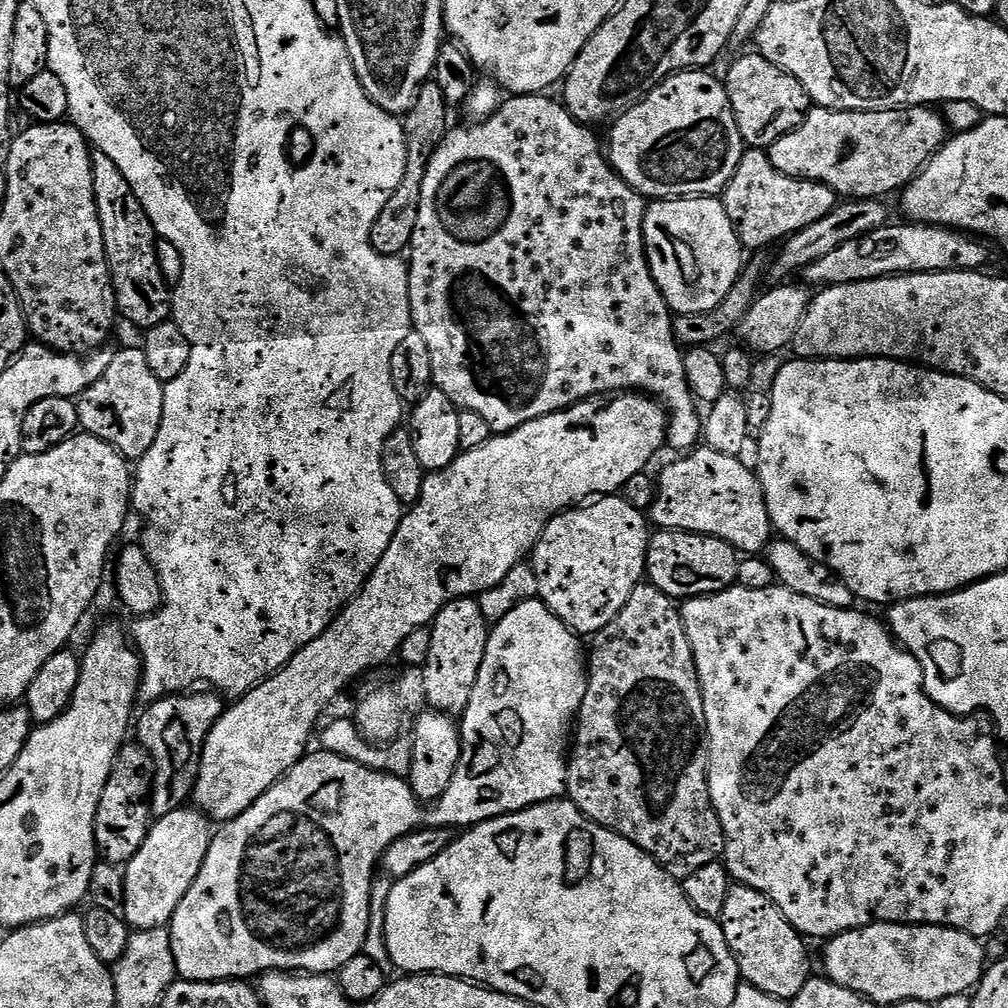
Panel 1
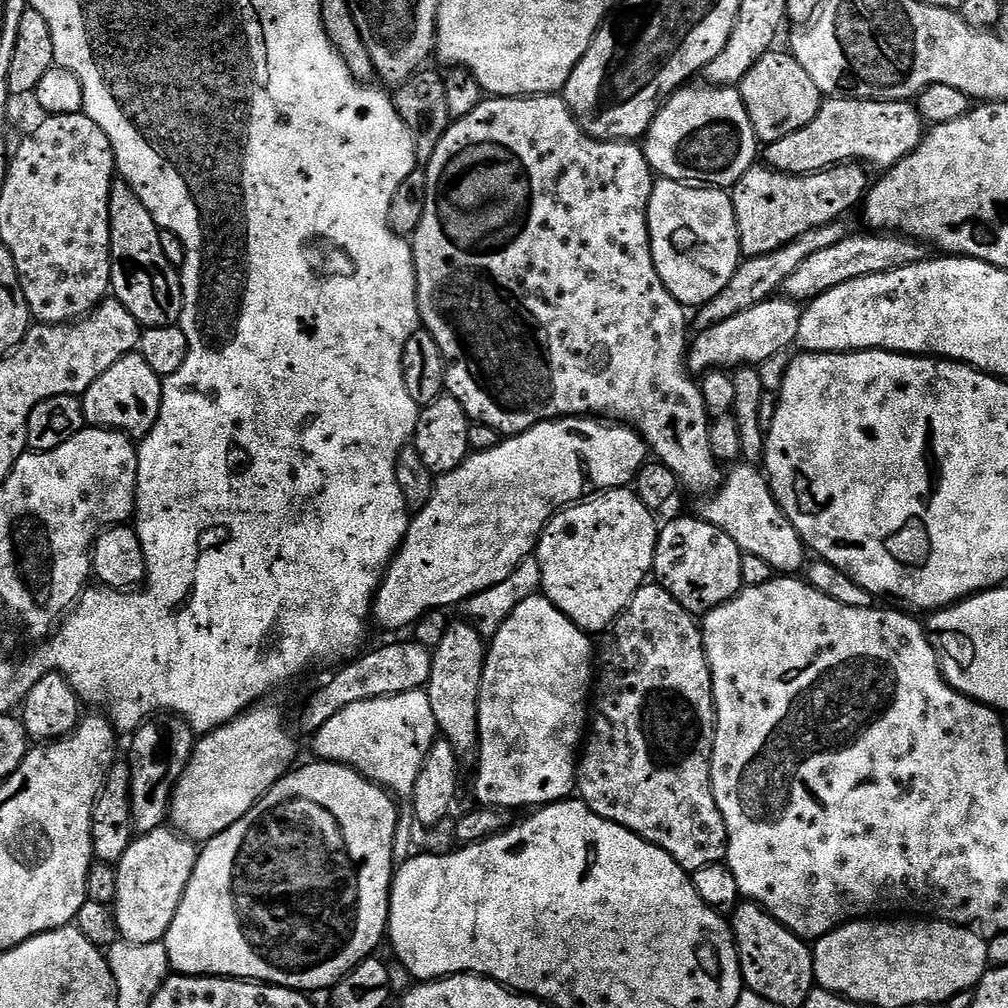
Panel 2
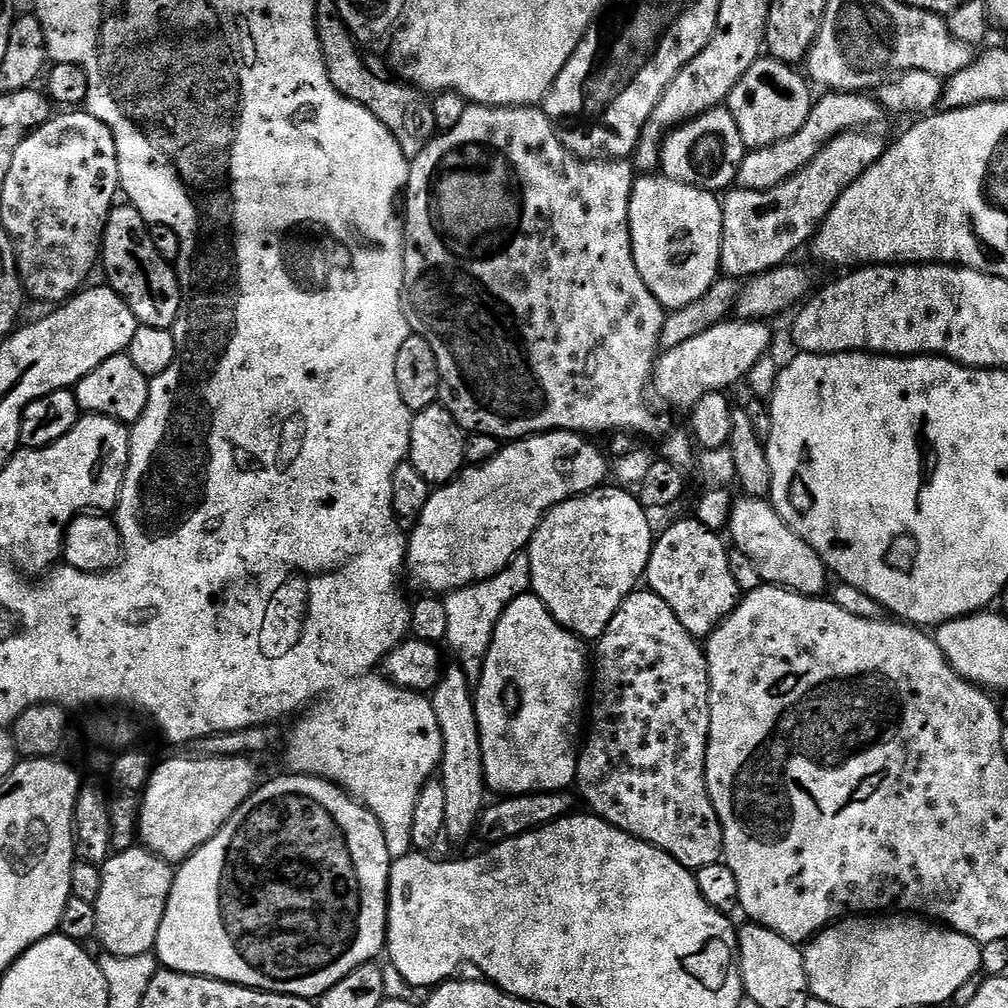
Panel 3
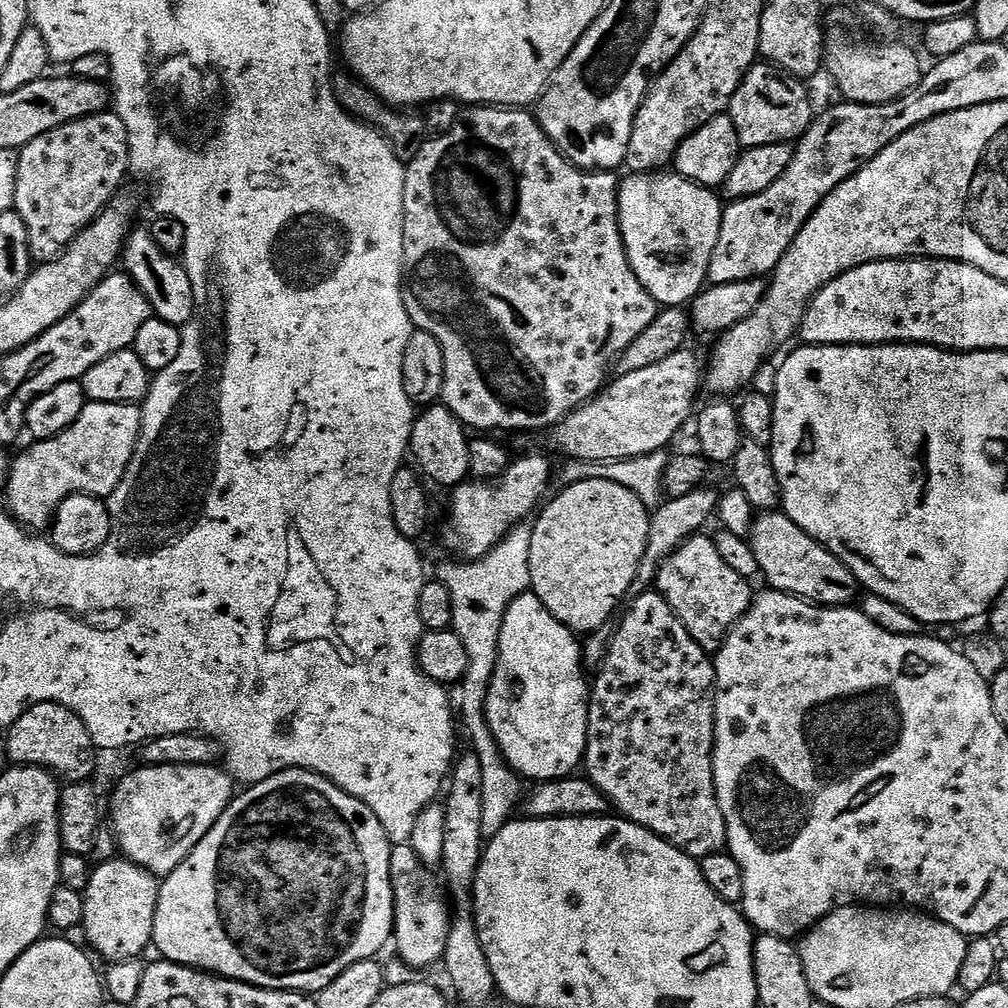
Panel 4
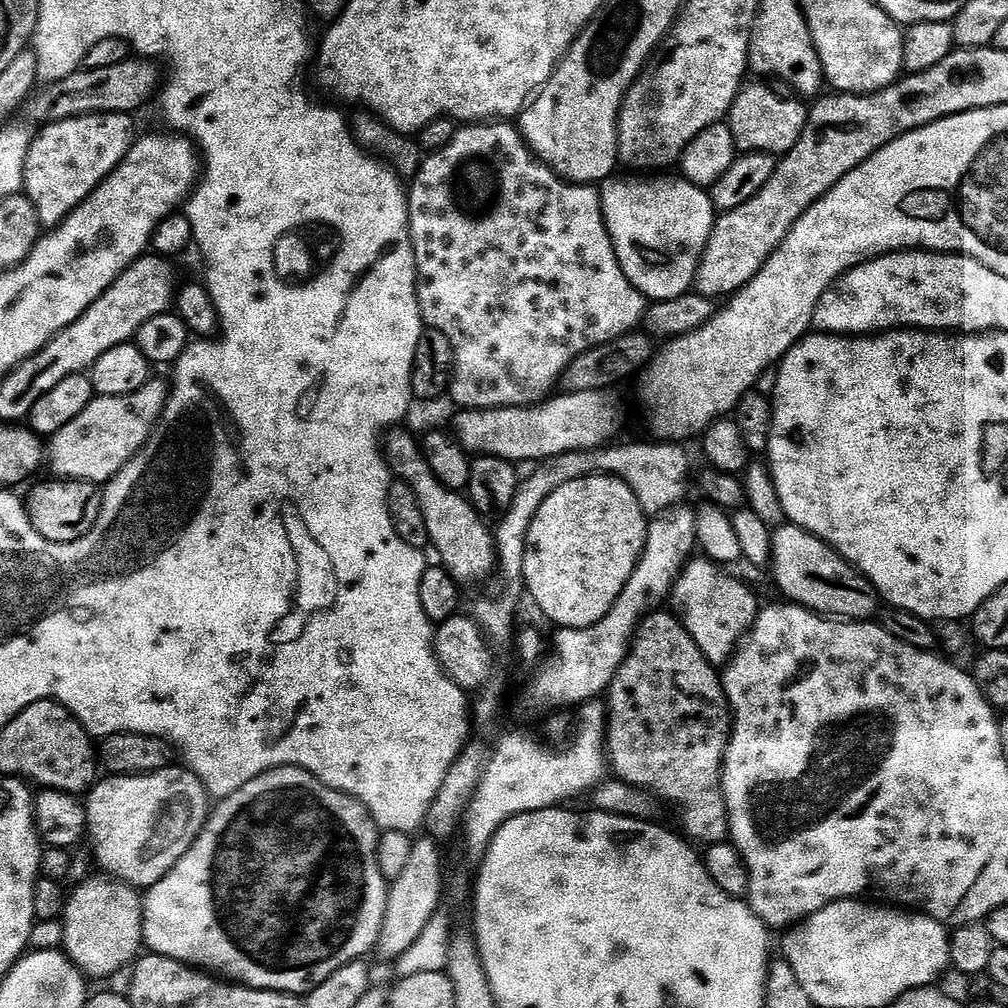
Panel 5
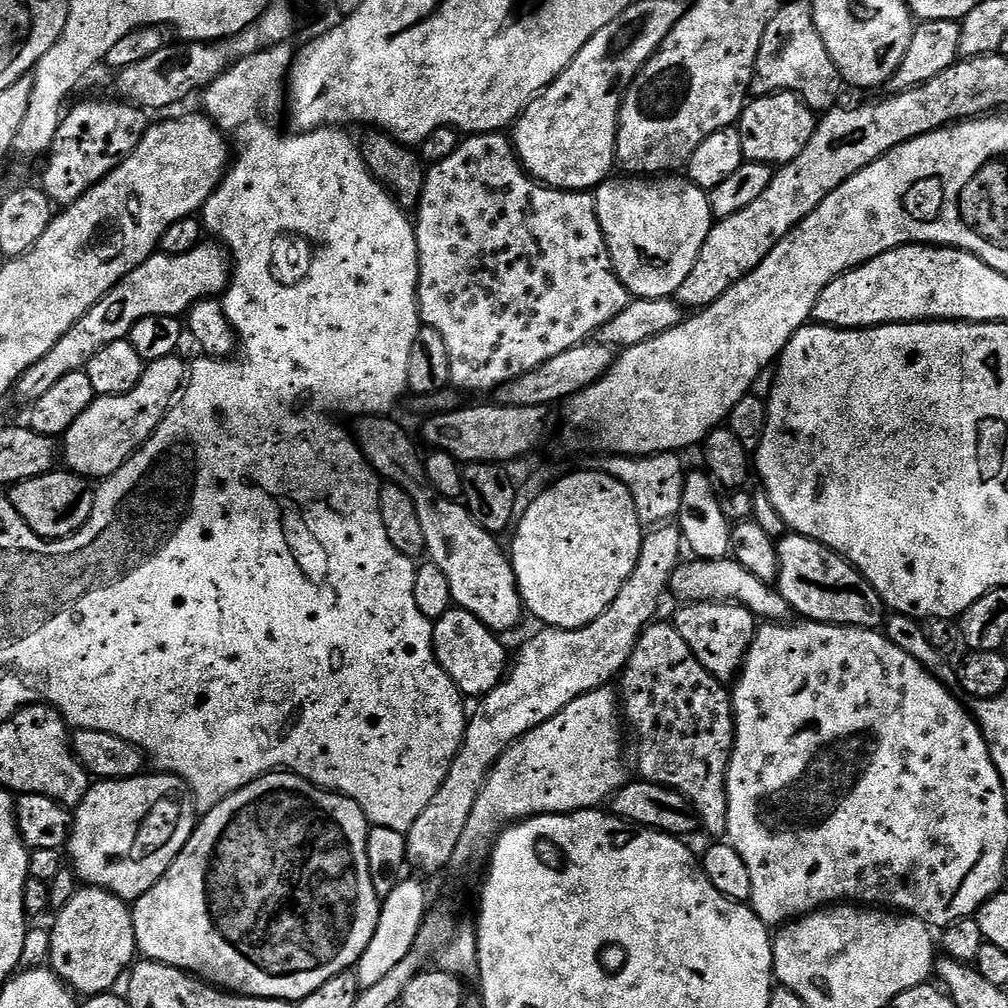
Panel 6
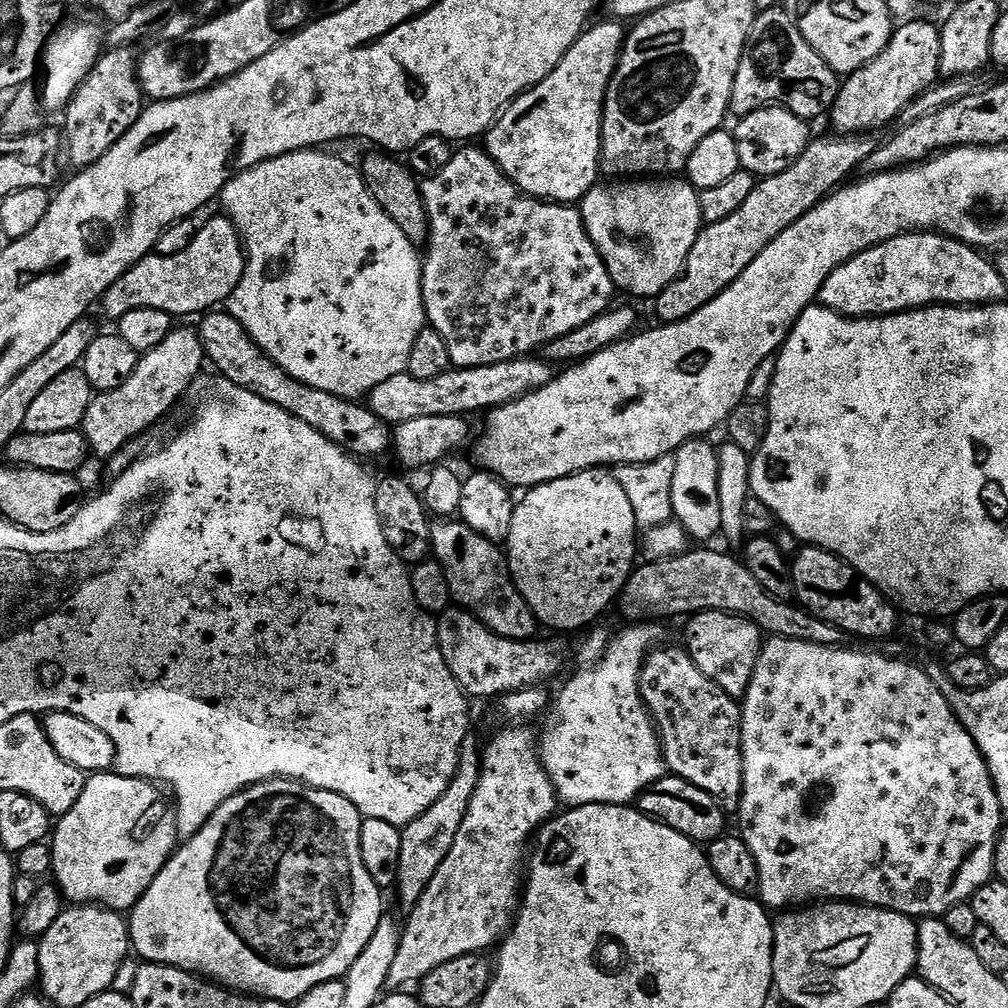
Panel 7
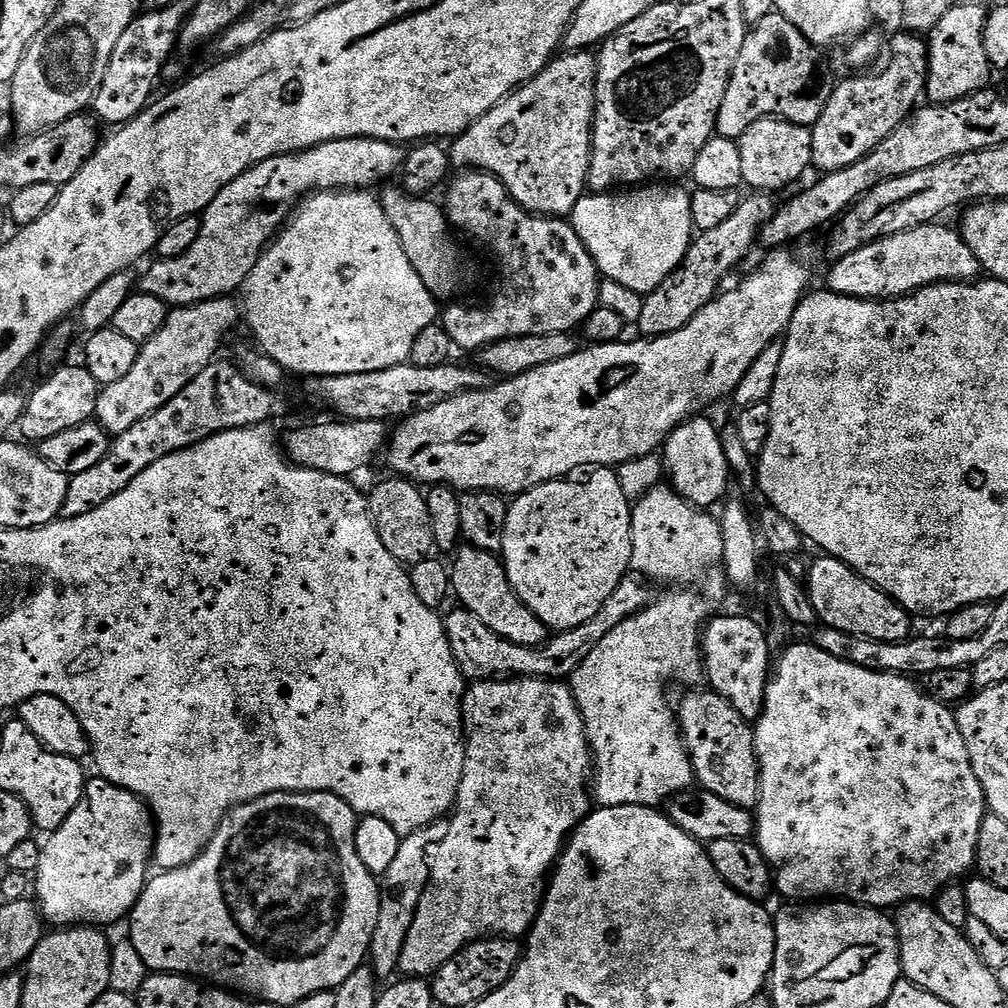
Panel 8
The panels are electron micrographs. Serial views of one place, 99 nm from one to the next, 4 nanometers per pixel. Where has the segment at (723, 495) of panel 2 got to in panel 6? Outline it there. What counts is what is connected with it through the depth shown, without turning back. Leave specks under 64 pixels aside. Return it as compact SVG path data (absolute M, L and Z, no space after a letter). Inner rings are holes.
M789 534L776 545L780 555L780 593L790 602L793 613L801 612L803 619L818 624L843 624L846 628L879 629L886 620L886 609L882 598L874 590L872 583L866 579L857 568L841 558L837 552L832 552L824 544L805 536Z

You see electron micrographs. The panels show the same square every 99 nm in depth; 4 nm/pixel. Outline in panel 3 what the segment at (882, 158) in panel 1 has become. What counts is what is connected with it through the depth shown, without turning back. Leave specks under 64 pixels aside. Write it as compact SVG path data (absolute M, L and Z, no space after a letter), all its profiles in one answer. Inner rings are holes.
M829 91L821 100L819 97L813 103L810 118L806 118L806 126L802 126L798 134L790 134L790 138L774 142L770 146L745 151L738 166L735 187L745 188L751 192L765 192L774 186L785 184L799 174L835 136L841 136L844 132L871 129L873 127L871 124L878 123L880 119L885 119L885 116L879 99L871 95Z

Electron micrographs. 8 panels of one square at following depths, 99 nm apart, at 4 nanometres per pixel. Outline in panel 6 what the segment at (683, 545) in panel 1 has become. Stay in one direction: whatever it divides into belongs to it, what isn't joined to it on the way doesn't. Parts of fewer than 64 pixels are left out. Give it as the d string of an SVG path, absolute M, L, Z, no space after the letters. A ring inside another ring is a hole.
M701 600L680 606L676 612L674 626L690 646L696 660L702 662L702 666L706 666L706 670L713 678L721 682L732 682L744 667L748 648L756 637L758 618L740 604Z

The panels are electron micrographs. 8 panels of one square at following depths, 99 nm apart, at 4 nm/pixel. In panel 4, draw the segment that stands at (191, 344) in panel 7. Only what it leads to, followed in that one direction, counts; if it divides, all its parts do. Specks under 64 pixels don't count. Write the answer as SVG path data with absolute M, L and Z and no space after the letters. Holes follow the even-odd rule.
M88 402L85 403L82 414L78 417L73 424L62 434L58 434L53 440L38 440L29 443L29 448L21 454L20 457L13 459L10 464L10 471L8 473L8 486L3 489L2 496L5 496L6 507L12 513L12 519L19 522L25 529L31 530L33 533L40 534L40 532L49 527L52 523L52 518L56 514L56 507L63 502L66 498L71 496L98 496L107 498L112 495L112 491L120 485L122 478L126 474L126 470L132 461L132 455L136 453L136 444L140 441L140 427L142 426L142 418L144 413L140 404L107 404L106 402Z

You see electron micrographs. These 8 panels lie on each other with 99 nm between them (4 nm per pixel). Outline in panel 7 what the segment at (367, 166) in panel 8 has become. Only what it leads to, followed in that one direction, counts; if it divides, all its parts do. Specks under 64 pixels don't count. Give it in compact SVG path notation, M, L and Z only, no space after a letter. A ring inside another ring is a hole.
M219 215L197 227L196 236L186 250L169 256L150 255L122 274L102 301L102 308L112 322L119 322L130 310L143 308L166 310L174 318L199 317L227 302L244 277L246 248L227 215Z

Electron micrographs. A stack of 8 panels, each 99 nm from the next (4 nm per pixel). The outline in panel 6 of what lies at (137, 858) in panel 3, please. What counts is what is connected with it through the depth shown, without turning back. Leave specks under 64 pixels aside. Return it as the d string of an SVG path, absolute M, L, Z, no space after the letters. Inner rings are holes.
M80 886L70 902L55 915L56 925L50 928L52 945L48 955L52 971L81 997L111 993L118 978L133 967L138 956L129 901L104 888Z

